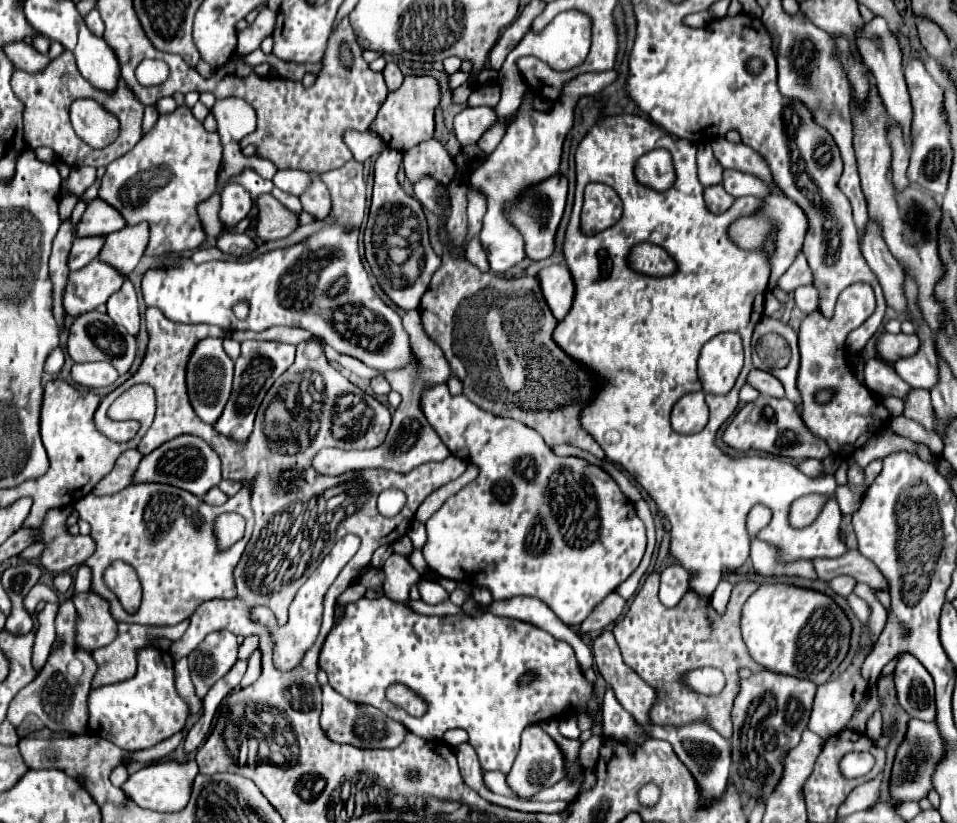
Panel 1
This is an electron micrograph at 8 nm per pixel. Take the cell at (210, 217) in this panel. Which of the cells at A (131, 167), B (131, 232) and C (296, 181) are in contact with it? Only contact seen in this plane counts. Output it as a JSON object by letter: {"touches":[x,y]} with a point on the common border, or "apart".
{"A":{"touches":[198,216]},"B":"apart","C":"apart"}

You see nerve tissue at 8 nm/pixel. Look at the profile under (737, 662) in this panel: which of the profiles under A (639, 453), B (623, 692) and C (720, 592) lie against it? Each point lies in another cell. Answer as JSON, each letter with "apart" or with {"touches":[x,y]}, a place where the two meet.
{"A":{"touches":[698,593]},"B":{"touches":[621,654]},"C":{"touches":[725,605]}}

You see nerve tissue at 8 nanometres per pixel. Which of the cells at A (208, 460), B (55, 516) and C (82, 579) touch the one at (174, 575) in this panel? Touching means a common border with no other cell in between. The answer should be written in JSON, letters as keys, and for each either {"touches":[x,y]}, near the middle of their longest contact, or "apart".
{"A":{"touches":[170,485]},"B":{"touches":[95,547]},"C":{"touches":[91,573]}}

